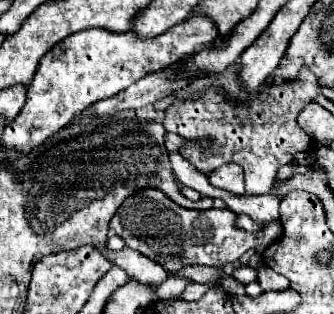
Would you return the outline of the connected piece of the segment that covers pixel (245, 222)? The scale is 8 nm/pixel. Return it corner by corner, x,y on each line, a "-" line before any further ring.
237,213
235,227
237,227
237,229
243,229
243,231
249,231
249,233
259,233
259,231
265,229
263,223
255,223
251,217
247,217
247,215
243,215
243,213

